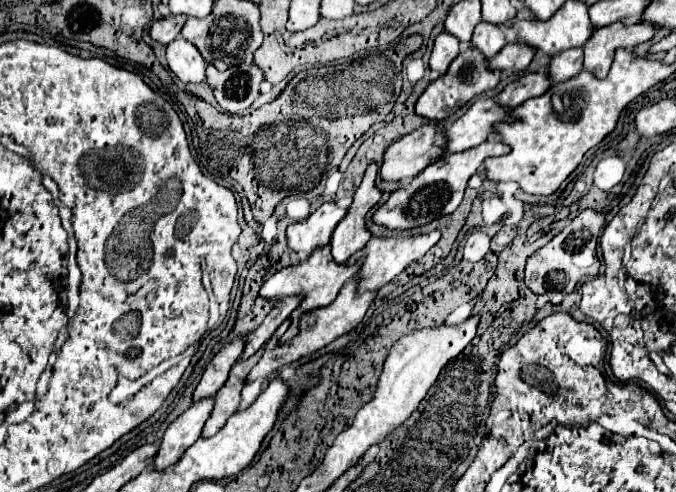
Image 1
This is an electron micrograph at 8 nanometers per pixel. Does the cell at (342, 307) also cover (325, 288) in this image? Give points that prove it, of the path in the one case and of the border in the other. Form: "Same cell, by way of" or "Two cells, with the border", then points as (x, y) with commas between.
Two cells, with the border (296, 319), (312, 309), (332, 304), (339, 295), (341, 288), (351, 278), (358, 275)

